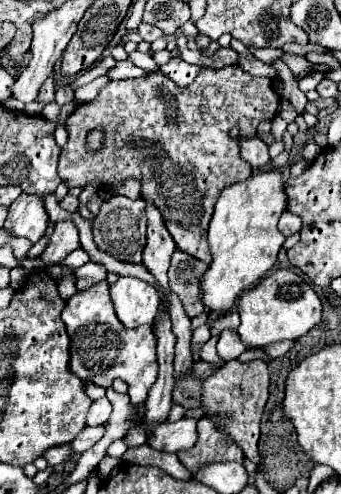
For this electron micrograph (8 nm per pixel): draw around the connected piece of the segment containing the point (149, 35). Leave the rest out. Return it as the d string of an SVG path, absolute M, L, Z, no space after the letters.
M140 24L138 26L138 34L142 36L142 40L146 40L148 44L152 44L154 40L158 40L160 36L162 36L162 32L156 28L156 26L152 26L152 24Z

